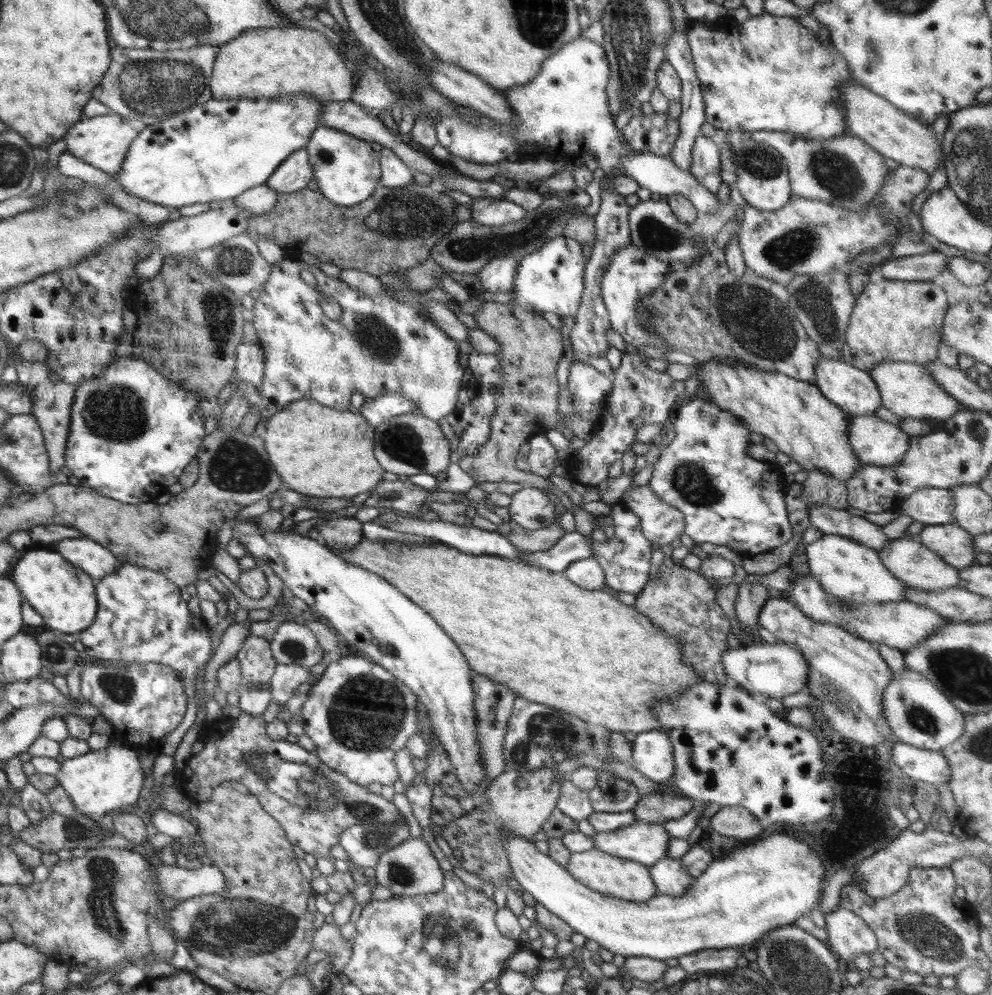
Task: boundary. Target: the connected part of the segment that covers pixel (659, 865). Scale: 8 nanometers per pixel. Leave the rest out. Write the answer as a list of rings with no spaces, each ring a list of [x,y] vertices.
[[[667,856],[649,866],[649,873],[658,895],[682,896],[696,880],[679,858]]]

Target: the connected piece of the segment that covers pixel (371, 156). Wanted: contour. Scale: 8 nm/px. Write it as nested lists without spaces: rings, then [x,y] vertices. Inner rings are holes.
[[[319,126],[312,131],[306,143],[308,162],[314,173],[318,190],[334,205],[350,207],[366,201],[379,187],[381,178],[380,158],[371,150],[371,143],[347,132]]]

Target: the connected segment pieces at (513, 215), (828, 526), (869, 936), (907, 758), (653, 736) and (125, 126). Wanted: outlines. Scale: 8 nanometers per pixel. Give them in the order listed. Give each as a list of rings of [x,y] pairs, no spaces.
[[[472,198],[472,205],[469,206],[472,211],[472,221],[480,226],[504,226],[512,222],[520,222],[527,212],[508,200],[500,199],[498,201],[488,201],[485,198]]]
[[[814,505],[807,511],[811,526],[818,528],[822,533],[851,538],[874,549],[876,552],[892,540],[882,532],[880,526],[864,517],[853,515],[847,510]]]
[[[838,907],[822,915],[822,918],[828,932],[830,949],[842,964],[854,961],[860,954],[870,954],[877,950],[874,931],[857,914]]]
[[[895,740],[890,760],[910,778],[938,786],[950,780],[950,765],[940,751],[918,748]]]
[[[659,729],[638,733],[632,742],[632,768],[662,784],[674,776],[674,750],[666,733]]]
[[[108,113],[92,118],[82,118],[78,124],[72,126],[63,138],[67,151],[76,158],[83,159],[92,167],[110,175],[118,174],[125,166],[126,157],[139,133],[130,126],[130,120],[116,113]]]

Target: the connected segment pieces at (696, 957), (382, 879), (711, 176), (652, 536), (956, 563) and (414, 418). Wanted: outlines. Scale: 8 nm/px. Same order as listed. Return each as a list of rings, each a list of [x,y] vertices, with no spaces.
[[[728,947],[701,950],[678,957],[678,966],[686,970],[688,979],[698,979],[716,971],[730,970],[736,966],[736,958],[746,954],[749,947]]]
[[[422,836],[410,837],[398,846],[387,850],[380,856],[375,866],[376,882],[400,896],[416,896],[439,891],[444,884],[443,872]]]
[[[698,135],[698,140],[694,142],[690,172],[720,203],[730,202],[731,190],[721,178],[720,149],[711,138]]]
[[[649,484],[630,485],[619,503],[639,516],[642,534],[665,550],[669,550],[671,542],[685,532],[682,512],[657,497]]]
[[[955,523],[927,525],[918,534],[918,540],[935,552],[944,562],[957,569],[976,563],[973,538],[967,530]]]
[[[401,414],[386,420],[375,428],[373,441],[379,465],[401,477],[407,478],[424,472],[436,476],[446,471],[451,463],[449,440],[443,435],[441,427],[436,421],[420,414]]]

